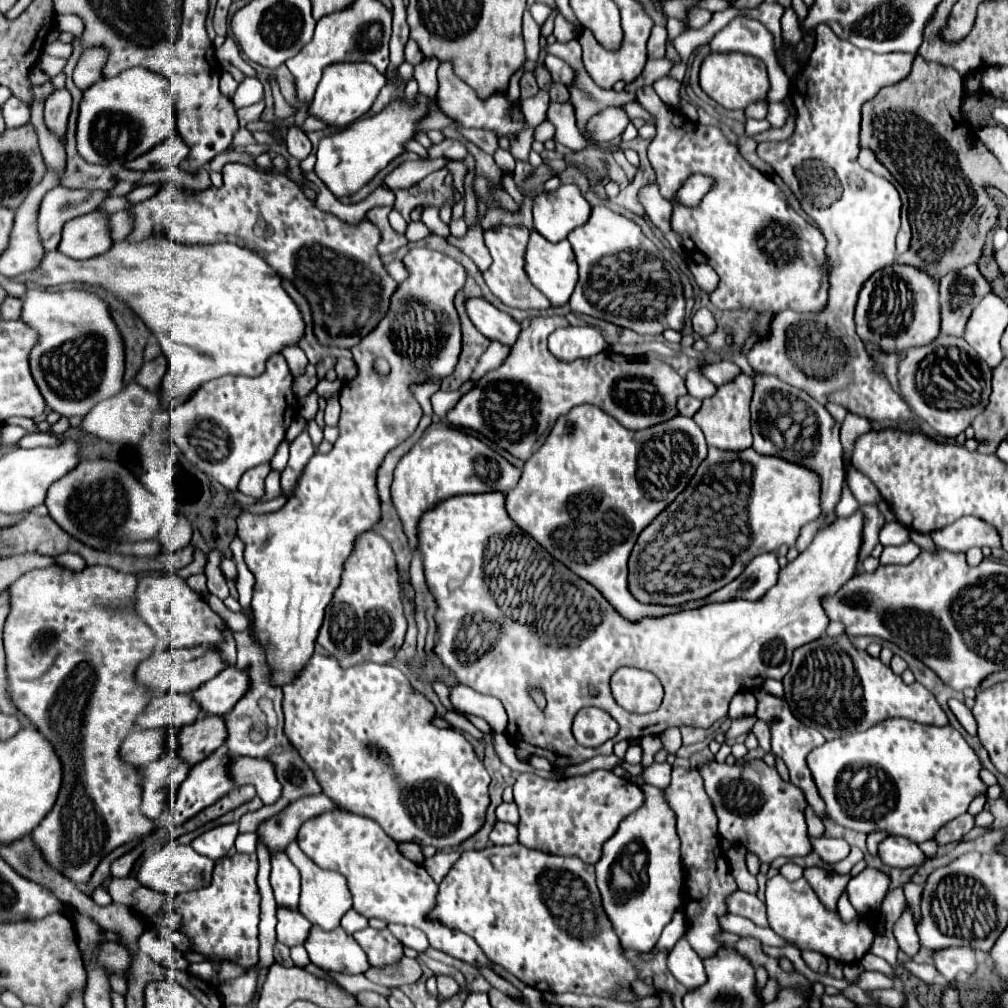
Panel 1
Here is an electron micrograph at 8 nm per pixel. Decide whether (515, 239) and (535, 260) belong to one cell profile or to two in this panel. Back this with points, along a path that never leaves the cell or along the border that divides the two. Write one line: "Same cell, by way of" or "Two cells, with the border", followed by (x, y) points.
Two cells, with the border (530, 231), (530, 240), (528, 247), (526, 247), (525, 272), (529, 277), (530, 283), (533, 283), (533, 286), (538, 288), (549, 299), (551, 307)

